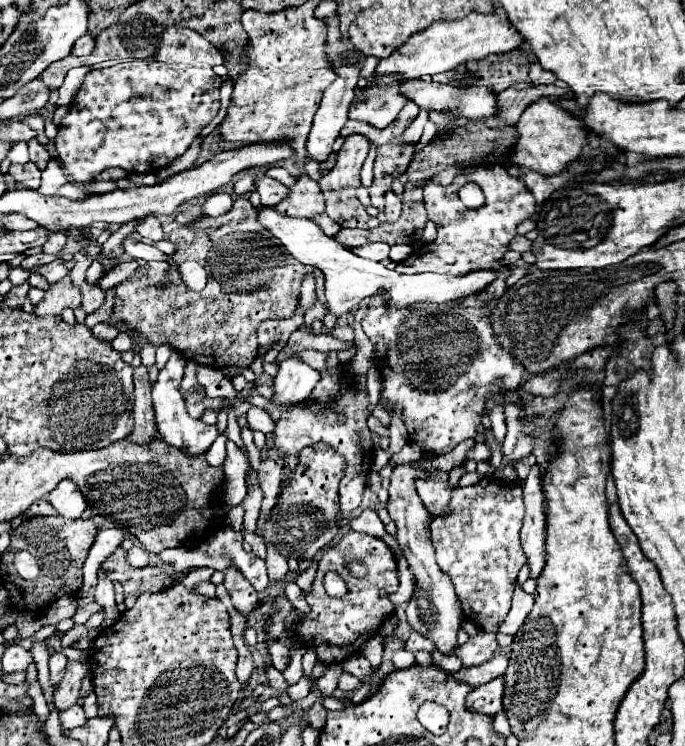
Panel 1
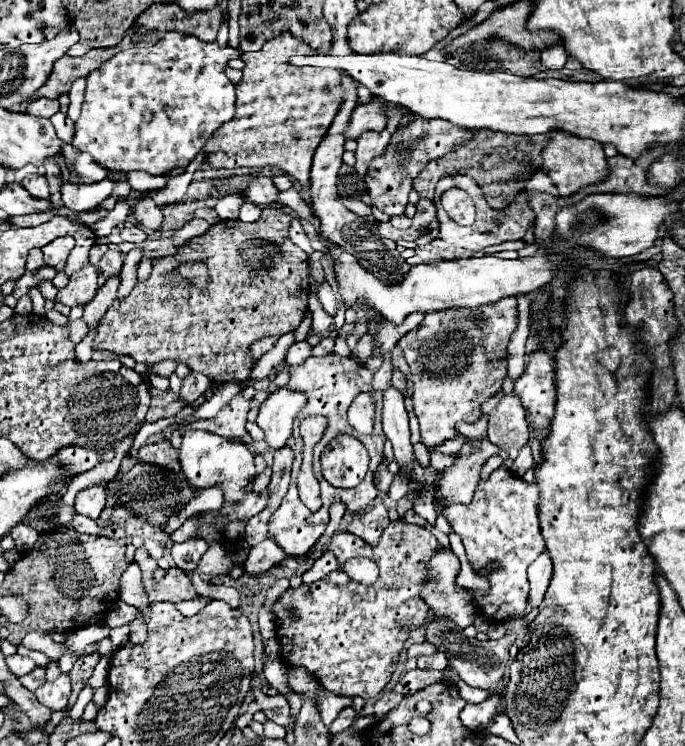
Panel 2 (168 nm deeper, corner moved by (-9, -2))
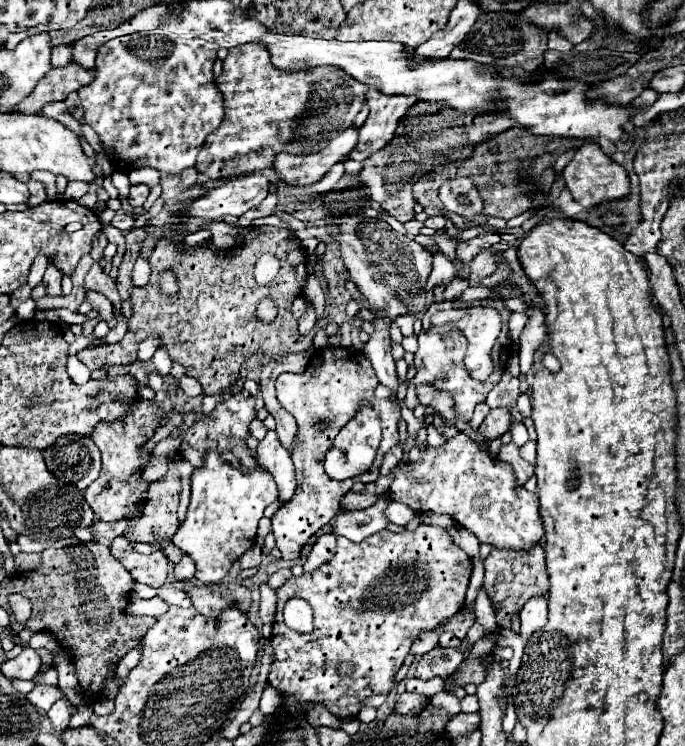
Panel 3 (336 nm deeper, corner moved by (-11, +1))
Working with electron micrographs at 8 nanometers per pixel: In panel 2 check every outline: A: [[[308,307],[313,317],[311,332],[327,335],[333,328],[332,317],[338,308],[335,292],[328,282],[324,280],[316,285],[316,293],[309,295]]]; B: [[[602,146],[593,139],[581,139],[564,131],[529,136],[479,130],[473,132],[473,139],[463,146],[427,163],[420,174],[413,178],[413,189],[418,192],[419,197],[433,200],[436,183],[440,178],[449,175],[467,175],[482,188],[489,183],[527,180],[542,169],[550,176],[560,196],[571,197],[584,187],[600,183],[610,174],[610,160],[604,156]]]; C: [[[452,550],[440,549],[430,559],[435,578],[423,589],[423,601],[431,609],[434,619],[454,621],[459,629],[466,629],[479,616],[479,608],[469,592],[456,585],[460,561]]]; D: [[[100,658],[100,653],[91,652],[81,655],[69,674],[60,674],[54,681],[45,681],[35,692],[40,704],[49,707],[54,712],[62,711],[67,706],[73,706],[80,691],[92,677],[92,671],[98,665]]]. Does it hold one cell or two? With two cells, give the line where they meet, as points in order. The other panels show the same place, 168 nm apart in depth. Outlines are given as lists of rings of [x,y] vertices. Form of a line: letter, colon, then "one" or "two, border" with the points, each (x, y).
A: two, border (316, 293), (321, 306), (332, 316)
B: two, border (547, 134), (548, 141), (541, 151), (541, 168)
C: one
D: two, border (69, 674), (71, 686), (68, 698), (69, 705)

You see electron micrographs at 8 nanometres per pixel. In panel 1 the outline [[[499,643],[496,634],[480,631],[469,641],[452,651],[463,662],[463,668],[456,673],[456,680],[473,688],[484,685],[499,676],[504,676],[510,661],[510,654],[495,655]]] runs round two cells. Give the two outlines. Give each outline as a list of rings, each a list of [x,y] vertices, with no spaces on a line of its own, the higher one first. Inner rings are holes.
[[[481,630],[474,637],[470,637],[469,641],[454,649],[451,655],[461,659],[464,669],[470,669],[490,661],[498,646],[496,634]]]
[[[499,653],[499,655],[494,655],[490,661],[483,663],[483,665],[470,669],[461,668],[456,673],[456,680],[465,682],[473,688],[479,687],[479,685],[484,685],[496,677],[504,676],[509,661],[510,654]]]

